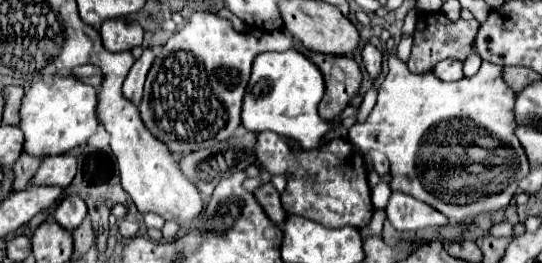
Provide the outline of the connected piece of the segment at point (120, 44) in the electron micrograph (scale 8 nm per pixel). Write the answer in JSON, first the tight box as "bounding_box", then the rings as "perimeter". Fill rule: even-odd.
{"bounding_box":[100,19,144,51],"perimeter":[[[110,19],[104,21],[102,29],[100,29],[104,47],[108,51],[128,51],[136,45],[142,45],[142,37],[144,37],[144,29],[138,23],[130,23],[124,19]]]}

